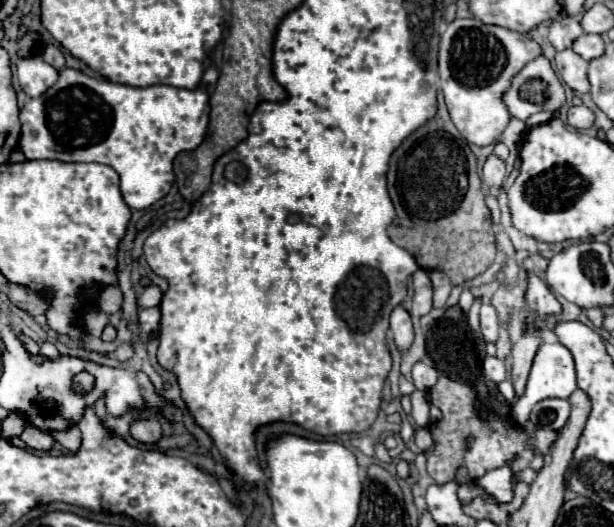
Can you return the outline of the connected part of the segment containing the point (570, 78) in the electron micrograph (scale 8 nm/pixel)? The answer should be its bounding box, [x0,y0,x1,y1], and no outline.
[556,50,590,94]

